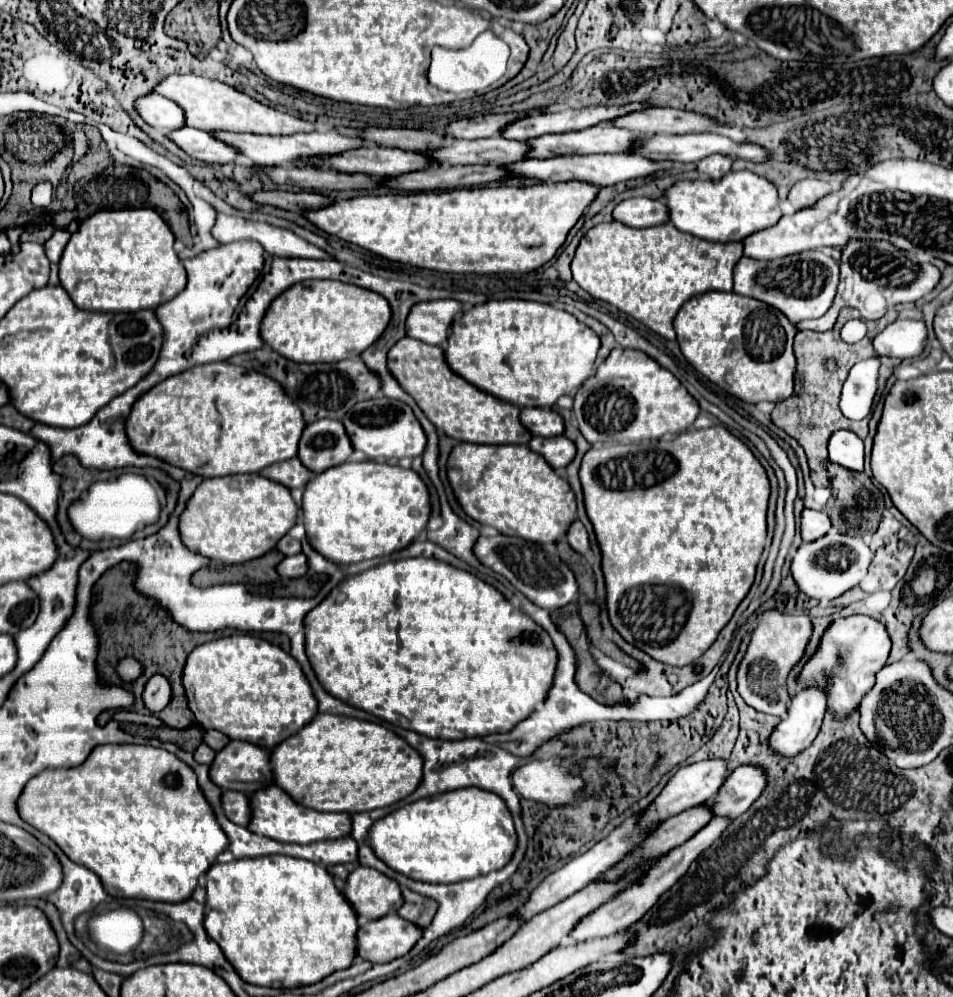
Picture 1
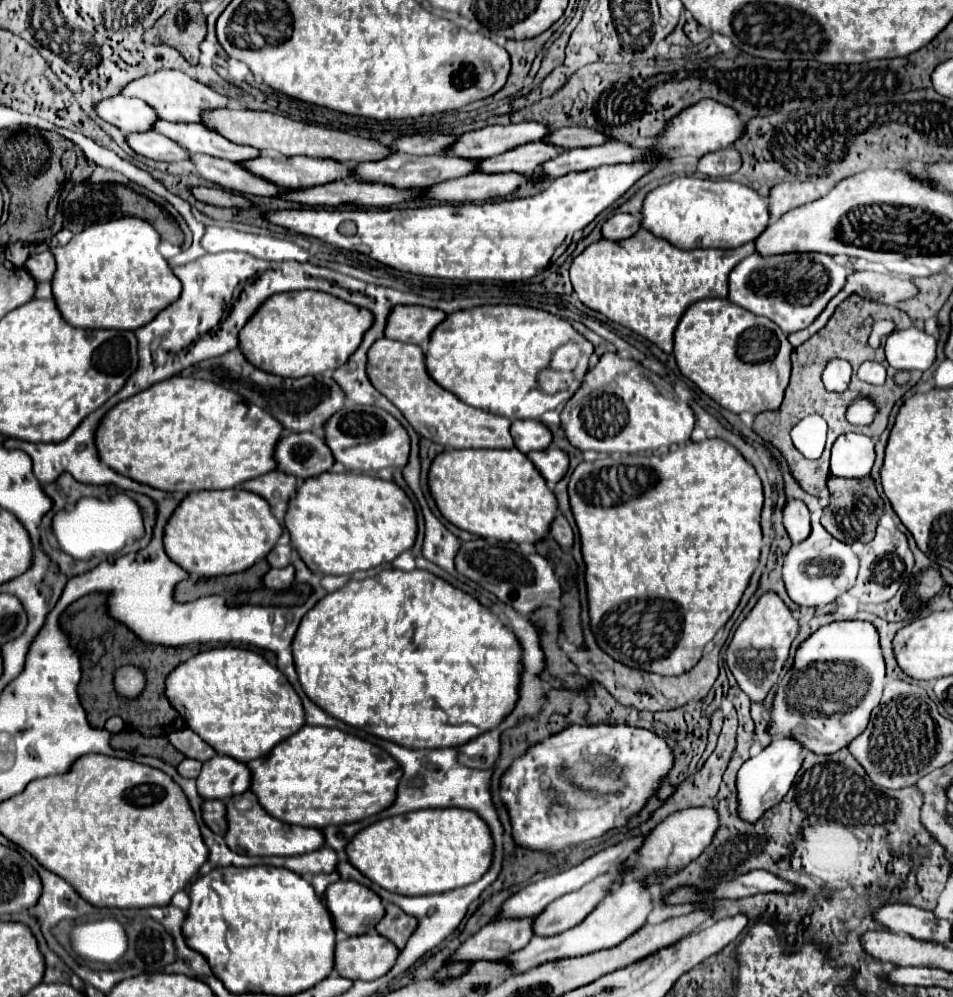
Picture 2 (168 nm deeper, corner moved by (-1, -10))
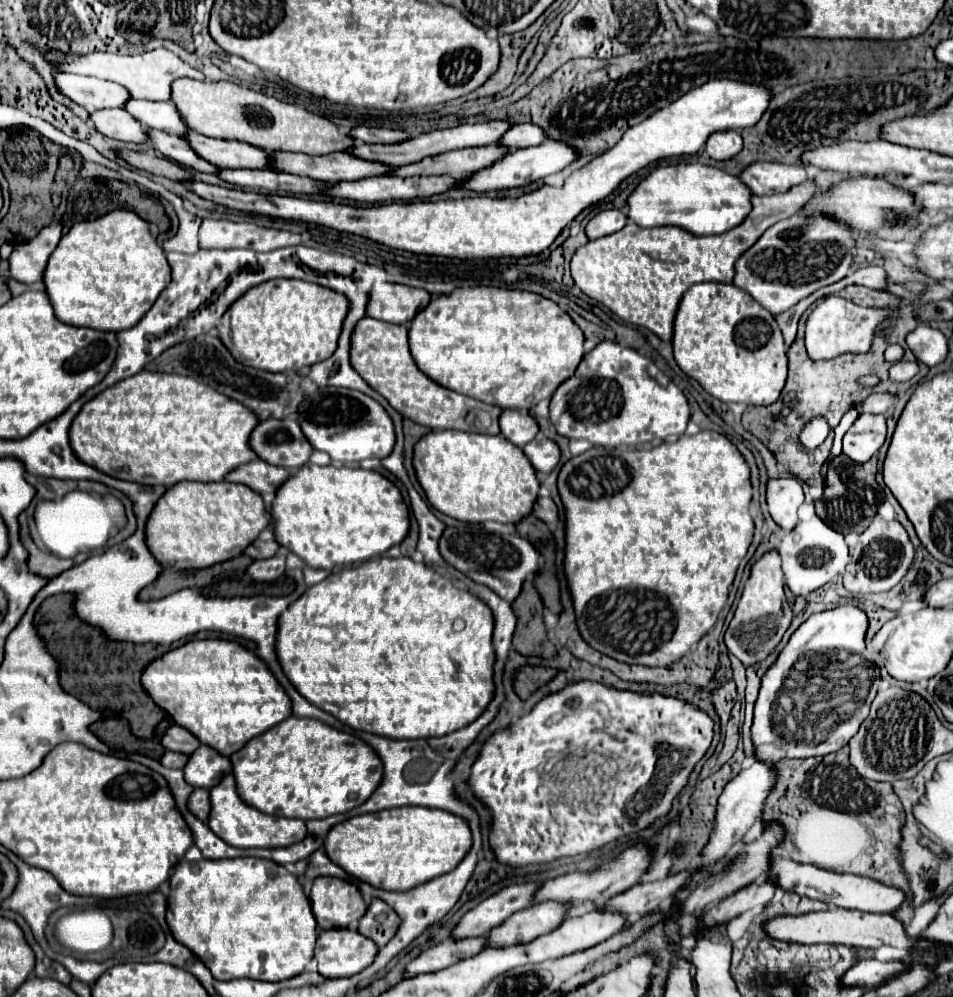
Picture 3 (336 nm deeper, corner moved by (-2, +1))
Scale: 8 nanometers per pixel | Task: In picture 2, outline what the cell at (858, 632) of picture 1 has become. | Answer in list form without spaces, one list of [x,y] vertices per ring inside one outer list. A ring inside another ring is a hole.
[[[867,621],[829,623],[799,645],[793,669],[779,683],[769,731],[773,737],[795,737],[819,755],[835,753],[867,727],[883,683],[885,659],[877,629]]]

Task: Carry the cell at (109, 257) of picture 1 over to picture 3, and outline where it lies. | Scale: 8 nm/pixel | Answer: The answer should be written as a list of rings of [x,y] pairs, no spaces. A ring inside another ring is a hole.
[[[114,210],[98,220],[78,222],[52,252],[44,270],[46,294],[60,322],[122,332],[140,322],[170,282],[164,250],[136,212]]]

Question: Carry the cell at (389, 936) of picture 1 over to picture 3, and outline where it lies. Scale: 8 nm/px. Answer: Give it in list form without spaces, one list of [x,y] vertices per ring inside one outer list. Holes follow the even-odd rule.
[[[320,930],[314,960],[324,978],[344,978],[362,972],[374,962],[376,944],[356,930]]]

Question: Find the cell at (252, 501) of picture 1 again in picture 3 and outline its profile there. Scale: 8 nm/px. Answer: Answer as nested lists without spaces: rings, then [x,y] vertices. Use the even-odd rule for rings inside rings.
[[[226,480],[218,484],[174,484],[160,496],[160,502],[156,502],[156,508],[152,510],[154,512],[146,522],[148,550],[158,564],[179,571],[208,568],[242,554],[270,524],[260,494],[244,484],[230,484]]]

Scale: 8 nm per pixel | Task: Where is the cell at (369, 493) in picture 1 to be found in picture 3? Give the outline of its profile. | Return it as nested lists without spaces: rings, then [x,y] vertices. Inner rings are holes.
[[[313,450],[311,461],[304,464],[294,476],[290,476],[288,482],[284,482],[284,486],[280,486],[280,490],[276,492],[270,508],[270,514],[274,518],[274,540],[302,558],[310,568],[332,570],[342,564],[364,562],[374,556],[382,556],[388,548],[400,544],[408,534],[408,508],[400,496],[400,490],[382,474],[364,470],[359,463],[336,462],[326,452]]]

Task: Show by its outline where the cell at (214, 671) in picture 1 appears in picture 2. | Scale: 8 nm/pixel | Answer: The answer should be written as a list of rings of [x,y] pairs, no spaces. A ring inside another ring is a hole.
[[[241,647],[209,649],[187,659],[167,677],[165,693],[171,705],[187,721],[189,729],[193,729],[217,753],[235,757],[243,763],[265,757],[275,745],[279,745],[305,725],[305,709],[287,677],[283,677],[283,673],[279,673],[279,669],[271,665],[263,655]]]

